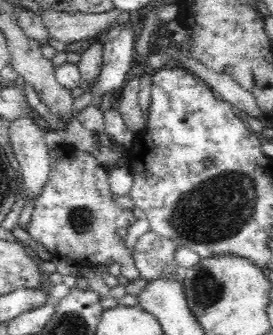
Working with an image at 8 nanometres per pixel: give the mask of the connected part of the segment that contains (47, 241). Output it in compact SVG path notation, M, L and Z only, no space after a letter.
M80 131L80 147L64 142L62 146L49 150L51 170L48 181L35 199L35 208L27 224L27 233L46 247L52 256L70 257L78 265L92 268L98 265L109 266L112 263L120 263L122 276L130 281L136 280L140 278L140 273L132 257L134 248L130 249L126 246L124 240L118 236L116 229L128 228L137 219L132 211L126 211L116 202L116 199L110 196L109 172L100 162L96 161L97 155L92 155L92 151L88 151L88 143L92 143L92 139L88 139L88 131Z

